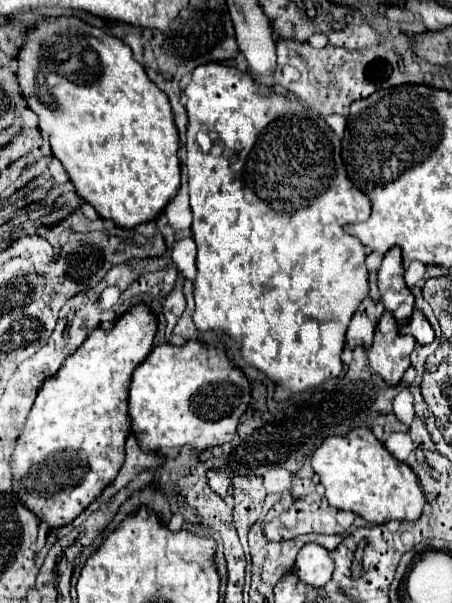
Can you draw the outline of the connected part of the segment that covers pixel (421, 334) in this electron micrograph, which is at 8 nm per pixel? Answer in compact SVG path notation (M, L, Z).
M414 310L410 324L408 324L408 332L418 340L418 344L430 344L434 340L434 330L430 326L430 322L426 320L426 316L422 314L422 310Z

